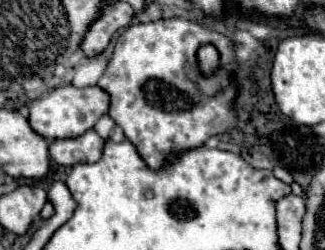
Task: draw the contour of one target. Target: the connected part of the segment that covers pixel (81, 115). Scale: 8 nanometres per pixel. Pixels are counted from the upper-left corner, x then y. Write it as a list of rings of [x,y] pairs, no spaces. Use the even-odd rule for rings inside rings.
[[[72,84],[68,86],[60,86],[56,90],[52,90],[48,96],[32,100],[28,104],[30,116],[28,122],[32,126],[32,130],[48,140],[56,140],[56,138],[74,138],[78,134],[84,134],[86,130],[90,130],[94,126],[94,122],[108,112],[108,102],[110,96],[98,88],[98,86],[90,86],[90,88],[76,88]]]

